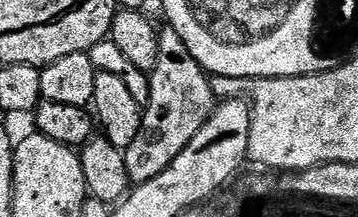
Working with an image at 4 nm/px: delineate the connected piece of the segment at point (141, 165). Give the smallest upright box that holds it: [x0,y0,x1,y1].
[124,27,216,185]

